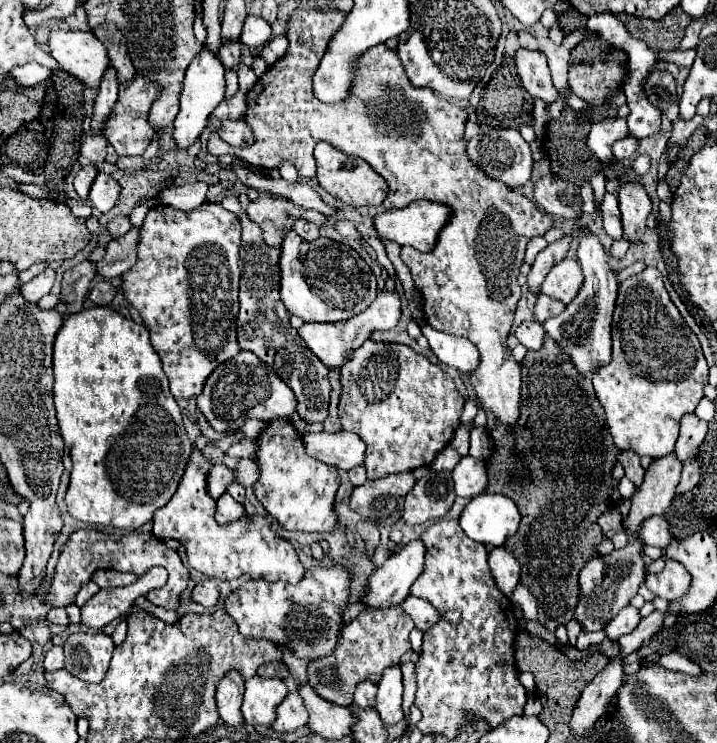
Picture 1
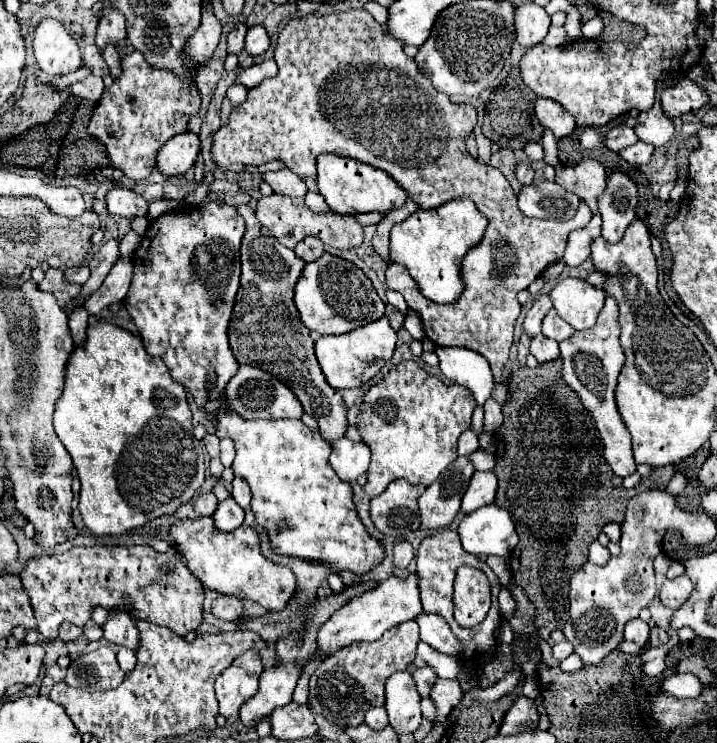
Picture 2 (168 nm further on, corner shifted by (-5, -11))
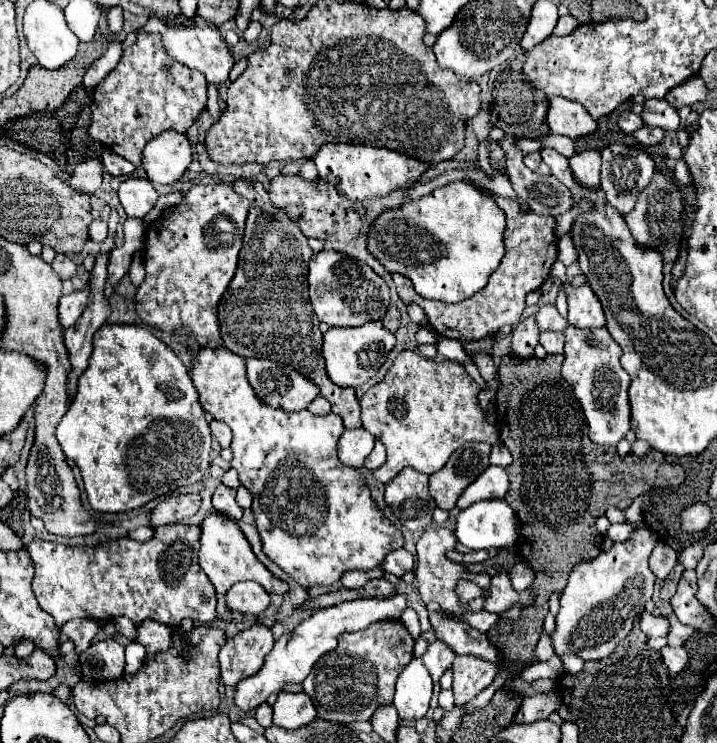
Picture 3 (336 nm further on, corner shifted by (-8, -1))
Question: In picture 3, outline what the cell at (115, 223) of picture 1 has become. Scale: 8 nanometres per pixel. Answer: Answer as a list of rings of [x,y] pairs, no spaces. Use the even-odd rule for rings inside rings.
[[[88,284],[86,288],[82,288],[82,290],[74,290],[72,294],[60,298],[58,314],[60,314],[60,324],[62,324],[62,328],[70,328],[70,326],[80,318],[80,314],[82,314],[84,308],[86,308],[88,294],[90,294],[90,284]]]

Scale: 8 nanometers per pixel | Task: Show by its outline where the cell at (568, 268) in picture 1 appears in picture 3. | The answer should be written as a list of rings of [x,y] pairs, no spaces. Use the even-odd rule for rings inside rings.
[[[566,284],[564,290],[568,296],[568,322],[572,326],[598,328],[606,324],[604,310],[588,284],[582,284],[578,288]]]

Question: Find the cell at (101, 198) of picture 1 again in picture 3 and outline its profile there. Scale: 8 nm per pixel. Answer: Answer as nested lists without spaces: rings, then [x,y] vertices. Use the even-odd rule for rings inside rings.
[[[148,178],[124,180],[118,188],[118,196],[124,212],[132,218],[144,218],[158,200],[158,192]]]

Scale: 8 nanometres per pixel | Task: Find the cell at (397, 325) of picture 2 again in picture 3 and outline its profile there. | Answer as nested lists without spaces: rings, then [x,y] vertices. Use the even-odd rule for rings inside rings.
[[[392,304],[392,306],[388,308],[388,312],[386,312],[386,316],[382,318],[382,322],[384,322],[386,328],[390,328],[390,332],[396,332],[398,326],[400,326],[400,310]]]

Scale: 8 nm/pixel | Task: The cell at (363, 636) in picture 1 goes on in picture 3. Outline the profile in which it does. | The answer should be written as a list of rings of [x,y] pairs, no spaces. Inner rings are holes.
[[[402,620],[376,622],[368,630],[338,636],[338,648],[324,654],[302,682],[304,692],[312,698],[318,710],[318,718],[340,724],[370,720],[378,706],[392,702],[394,682],[404,666],[414,658],[412,650],[414,638]]]

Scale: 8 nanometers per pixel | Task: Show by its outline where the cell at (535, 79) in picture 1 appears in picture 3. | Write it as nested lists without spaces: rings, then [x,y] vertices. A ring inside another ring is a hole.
[[[550,96],[548,102],[550,102],[548,126],[552,134],[560,134],[576,140],[596,130],[594,118],[590,118],[590,114],[586,114],[586,108],[580,106],[578,102],[560,96]]]

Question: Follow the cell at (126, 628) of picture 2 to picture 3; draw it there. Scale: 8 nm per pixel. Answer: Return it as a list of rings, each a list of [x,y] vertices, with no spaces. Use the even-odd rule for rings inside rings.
[[[144,620],[140,624],[134,624],[136,628],[136,642],[140,642],[146,648],[148,656],[154,656],[156,652],[162,652],[170,648],[170,634],[172,630],[168,626],[162,626],[154,620]]]

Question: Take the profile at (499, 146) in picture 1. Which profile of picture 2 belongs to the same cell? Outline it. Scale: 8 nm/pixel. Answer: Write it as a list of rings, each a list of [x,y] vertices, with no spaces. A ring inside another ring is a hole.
[[[519,164],[515,176],[517,176],[519,184],[531,184],[533,182],[533,168],[529,164]]]

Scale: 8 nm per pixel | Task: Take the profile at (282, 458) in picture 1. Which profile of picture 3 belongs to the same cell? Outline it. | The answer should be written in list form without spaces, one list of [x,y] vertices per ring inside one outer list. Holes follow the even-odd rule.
[[[202,348],[192,370],[192,380],[202,408],[216,420],[226,422],[234,434],[230,446],[234,458],[230,464],[238,470],[240,482],[254,494],[252,512],[266,556],[282,566],[298,584],[304,588],[316,584],[330,586],[340,580],[342,572],[378,568],[392,550],[402,548],[402,532],[384,518],[382,510],[370,498],[364,476],[344,466],[336,456],[336,444],[344,432],[342,418],[336,414],[314,416],[308,410],[286,412],[262,404],[246,380],[244,358],[238,358],[226,348]]]

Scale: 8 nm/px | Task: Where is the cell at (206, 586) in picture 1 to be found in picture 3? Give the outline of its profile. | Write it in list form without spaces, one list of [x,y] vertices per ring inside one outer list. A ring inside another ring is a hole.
[[[238,582],[226,592],[226,604],[232,612],[258,616],[268,608],[270,596],[256,582]]]

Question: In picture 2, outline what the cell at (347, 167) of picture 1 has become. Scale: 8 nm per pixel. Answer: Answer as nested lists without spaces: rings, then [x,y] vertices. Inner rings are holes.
[[[321,154],[317,158],[317,184],[319,184],[319,194],[325,198],[329,208],[339,214],[389,212],[401,208],[407,200],[407,192],[403,192],[399,184],[391,182],[391,176],[387,176],[383,170],[335,154]]]

